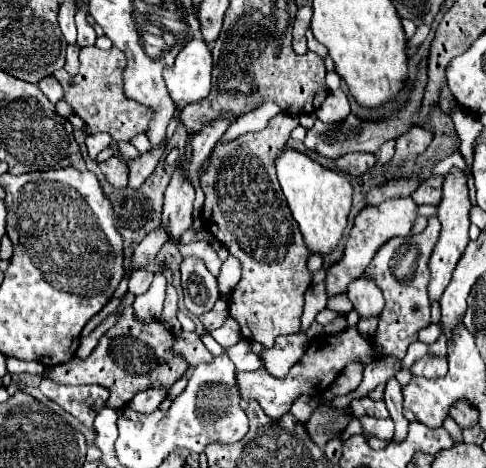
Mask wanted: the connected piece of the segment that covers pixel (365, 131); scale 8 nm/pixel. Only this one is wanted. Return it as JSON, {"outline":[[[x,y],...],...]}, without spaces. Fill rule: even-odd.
{"outline":[[[425,63],[419,67],[419,81],[415,85],[415,89],[411,91],[411,101],[405,105],[405,109],[399,113],[399,117],[391,119],[391,121],[383,121],[383,123],[371,123],[371,121],[361,121],[355,115],[349,115],[347,119],[335,123],[335,125],[325,125],[319,119],[315,121],[315,125],[307,131],[307,137],[303,139],[303,145],[323,157],[329,159],[337,159],[345,153],[353,153],[353,151],[365,151],[365,153],[377,153],[379,145],[383,145],[389,139],[397,139],[401,133],[405,133],[411,125],[413,125],[413,113],[419,109],[419,101],[423,97],[423,89],[425,89],[425,81],[427,81],[427,71],[425,71]]]}

